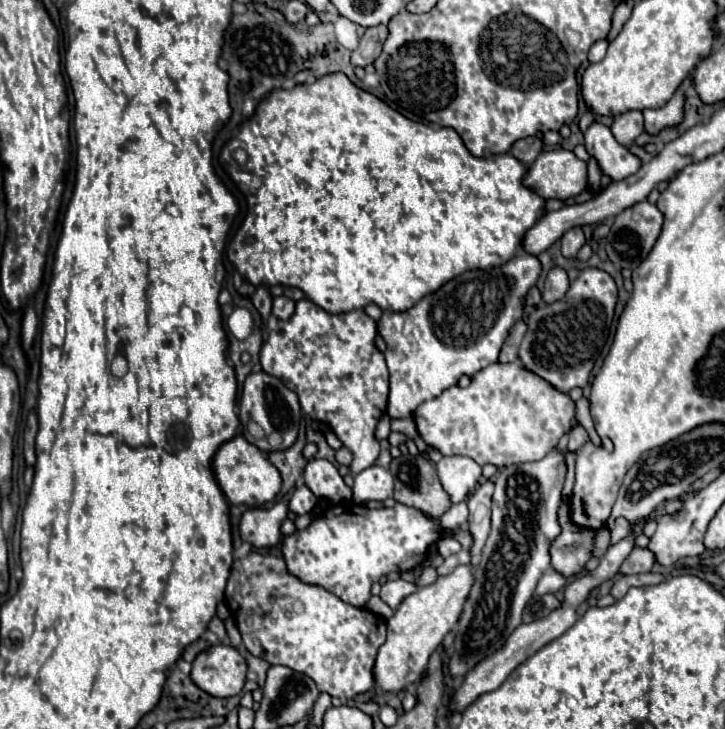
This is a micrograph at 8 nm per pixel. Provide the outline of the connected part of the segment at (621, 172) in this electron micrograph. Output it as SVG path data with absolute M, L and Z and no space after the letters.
M592 123L588 131L584 133L584 147L598 161L598 167L602 175L610 177L612 181L620 181L630 177L632 173L638 171L640 161L634 157L624 145L620 145L614 137L612 131L600 123Z

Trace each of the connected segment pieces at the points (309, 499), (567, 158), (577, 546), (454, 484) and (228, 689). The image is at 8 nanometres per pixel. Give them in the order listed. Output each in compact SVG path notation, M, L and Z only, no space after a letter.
M300 483L300 485L296 487L296 491L292 493L290 511L298 513L298 515L304 515L304 513L310 513L316 505L318 505L318 497L316 497L304 483Z
M542 151L524 175L524 187L542 199L568 199L586 189L586 163L572 151Z
M562 503L558 509L558 521L560 521L560 537L552 541L550 545L550 565L554 571L558 571L562 577L572 579L580 575L586 567L586 563L594 557L594 541L596 541L596 529L582 529L574 531L572 521L568 517L568 505Z
M442 457L436 463L436 471L452 503L464 501L482 475L482 467L470 457Z
M210 645L192 663L192 681L212 697L240 695L246 683L248 665L232 645Z

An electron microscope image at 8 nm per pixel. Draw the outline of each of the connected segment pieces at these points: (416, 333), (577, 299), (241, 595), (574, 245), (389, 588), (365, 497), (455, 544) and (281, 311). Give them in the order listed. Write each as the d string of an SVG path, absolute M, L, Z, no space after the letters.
M518 253L504 265L466 271L450 279L404 313L386 309L378 321L378 333L388 345L384 353L390 371L388 417L392 421L406 419L424 401L456 385L462 375L472 377L496 363L508 329L522 319L524 297L538 275L540 261L528 253Z
M594 267L582 269L560 301L540 305L528 315L528 331L518 349L518 359L524 369L536 373L562 393L568 393L574 387L584 387L602 347L606 345L616 299L616 283L606 271Z
M250 553L242 559L234 559L226 585L226 605L234 615L246 649L270 665L286 665L296 669L298 673L314 679L320 691L340 697L342 701L374 687L372 667L378 647L386 641L386 619L368 609L352 607L322 587L298 581L286 571L282 557Z
M580 227L576 229L568 229L568 233L562 235L562 255L564 257L576 257L576 253L580 251L580 247L586 243L584 233Z
M398 579L398 581L388 581L382 585L382 591L380 591L380 597L382 601L386 601L392 609L396 609L408 595L412 595L418 587L414 583L408 583L404 579Z
M372 465L354 477L354 501L368 503L368 501L386 501L392 497L394 481L388 469L380 465Z
M443 537L437 545L438 554L443 558L449 557L458 553L462 549L462 545L455 539Z
M276 297L274 305L272 305L272 315L276 315L278 319L288 319L288 317L292 317L294 309L296 309L296 303L292 299Z

